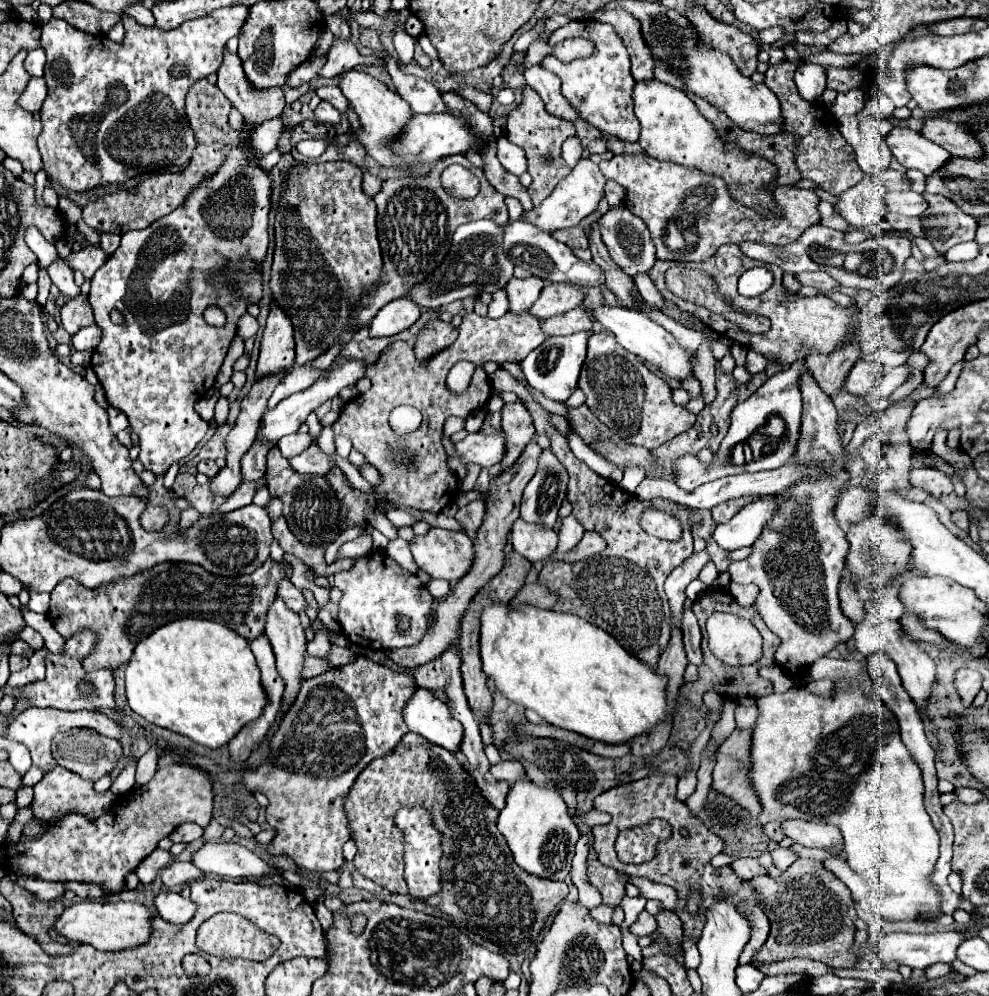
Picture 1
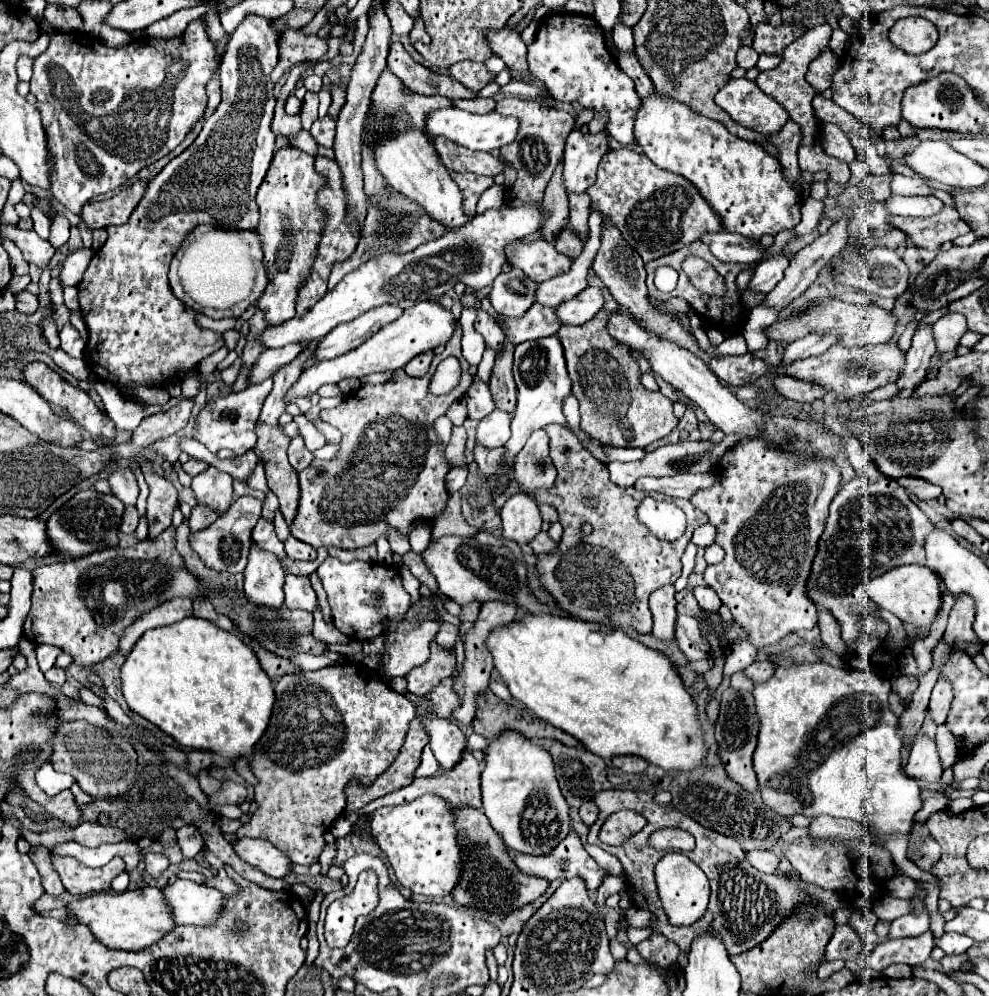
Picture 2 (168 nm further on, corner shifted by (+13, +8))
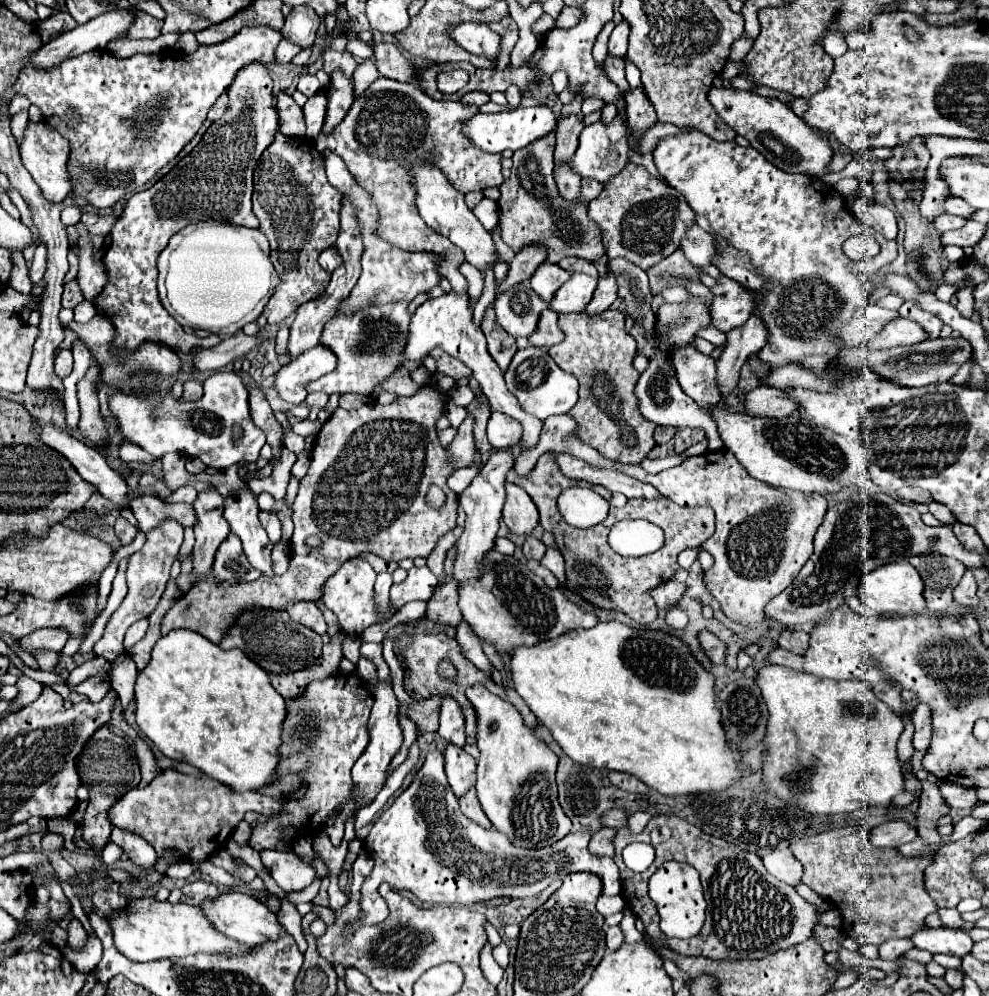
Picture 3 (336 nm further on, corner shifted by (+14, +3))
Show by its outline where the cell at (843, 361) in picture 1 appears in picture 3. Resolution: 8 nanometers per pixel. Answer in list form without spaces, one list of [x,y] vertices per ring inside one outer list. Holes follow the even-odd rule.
[[[760,385],[746,395],[746,413],[760,417],[786,417],[798,409],[798,403],[786,397],[784,391],[768,385]]]

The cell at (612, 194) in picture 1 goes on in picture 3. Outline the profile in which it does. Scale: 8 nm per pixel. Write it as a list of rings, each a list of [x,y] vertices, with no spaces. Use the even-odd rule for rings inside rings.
[[[572,275],[562,289],[554,293],[554,299],[550,301],[550,309],[556,313],[580,313],[584,305],[588,305],[594,289],[596,289],[596,277],[590,275]]]

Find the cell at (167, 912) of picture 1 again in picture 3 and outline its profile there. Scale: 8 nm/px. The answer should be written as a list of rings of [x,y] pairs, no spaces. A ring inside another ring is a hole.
[[[222,893],[222,895],[214,897],[214,899],[202,901],[200,909],[204,911],[206,919],[210,921],[210,925],[218,933],[222,933],[228,939],[246,943],[246,945],[260,945],[260,943],[264,943],[268,939],[278,937],[278,933],[280,933],[280,923],[276,919],[276,913],[268,911],[264,903],[260,903],[258,899],[254,899],[254,897],[246,895],[246,893]]]

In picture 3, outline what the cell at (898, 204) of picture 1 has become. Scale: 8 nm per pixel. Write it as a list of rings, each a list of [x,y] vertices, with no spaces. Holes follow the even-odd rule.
[[[944,213],[944,215],[938,215],[932,223],[934,223],[934,227],[938,229],[938,233],[944,233],[944,231],[962,227],[962,225],[966,223],[966,219],[964,219],[964,217],[956,217],[956,215],[948,215],[948,213]]]

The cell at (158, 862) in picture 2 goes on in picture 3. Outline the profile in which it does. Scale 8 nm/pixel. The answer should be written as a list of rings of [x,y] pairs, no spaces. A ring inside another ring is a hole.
[[[114,827],[110,839],[124,849],[124,853],[130,857],[130,861],[134,865],[150,869],[156,863],[154,847],[148,841],[144,841],[142,837],[138,837],[136,833],[128,833],[128,831],[122,831],[122,829]]]

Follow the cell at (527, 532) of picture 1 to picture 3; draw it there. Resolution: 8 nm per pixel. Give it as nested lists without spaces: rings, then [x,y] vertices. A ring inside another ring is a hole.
[[[506,483],[506,503],[502,511],[502,519],[508,525],[508,529],[516,535],[530,535],[538,523],[538,509],[530,495],[512,483]]]

